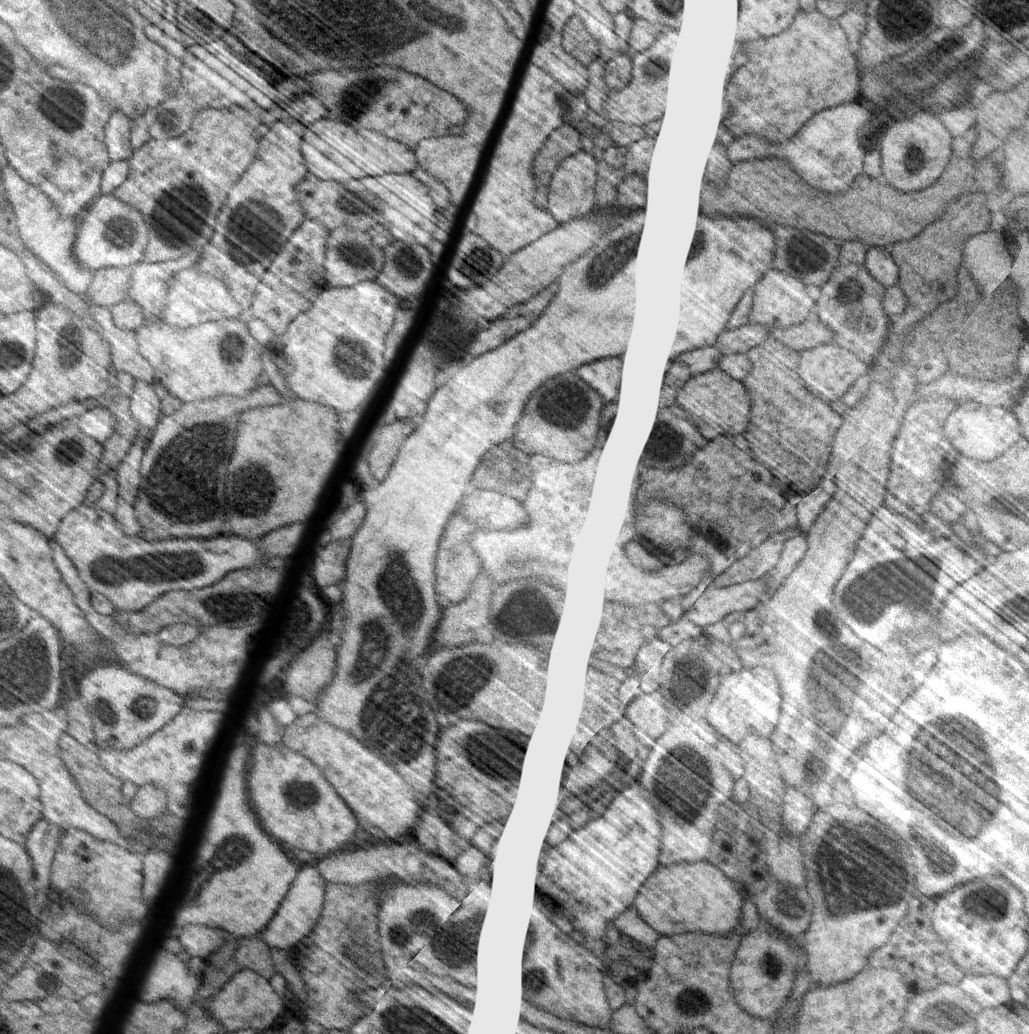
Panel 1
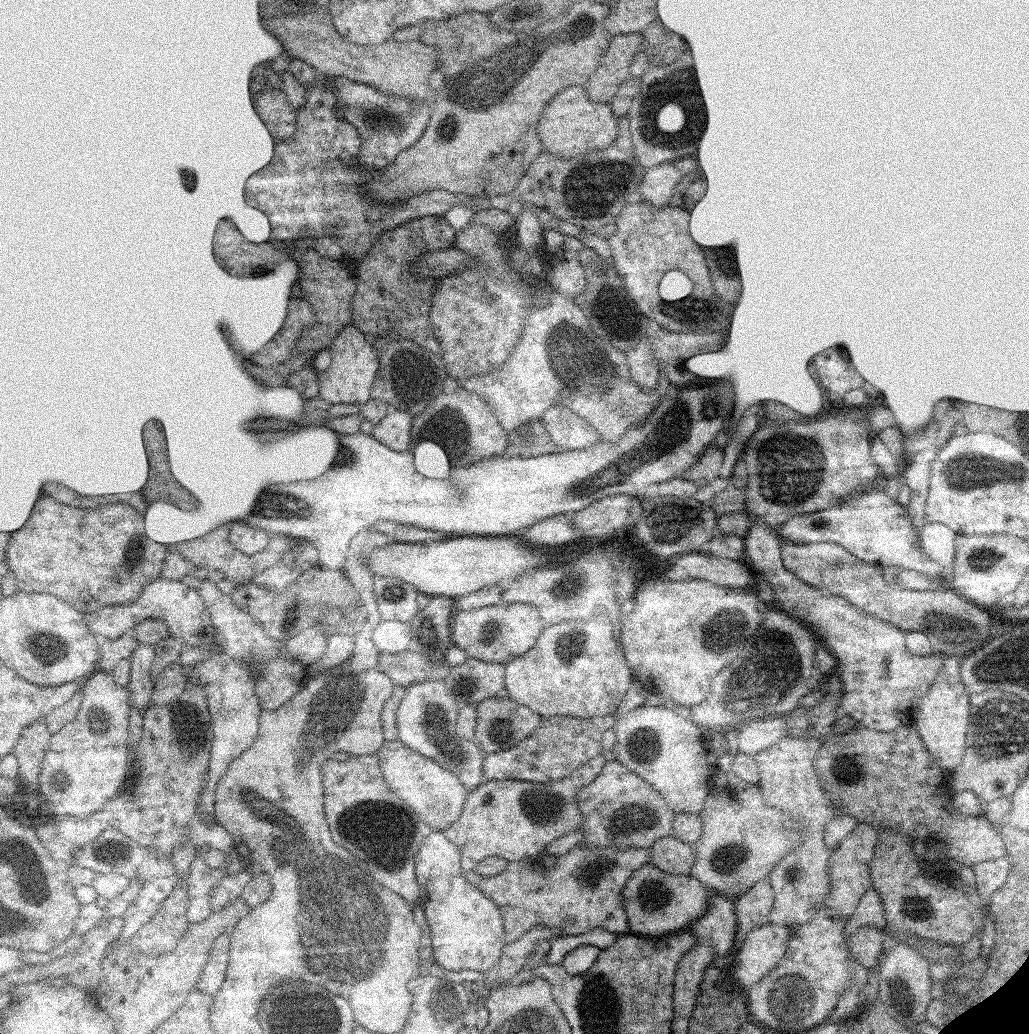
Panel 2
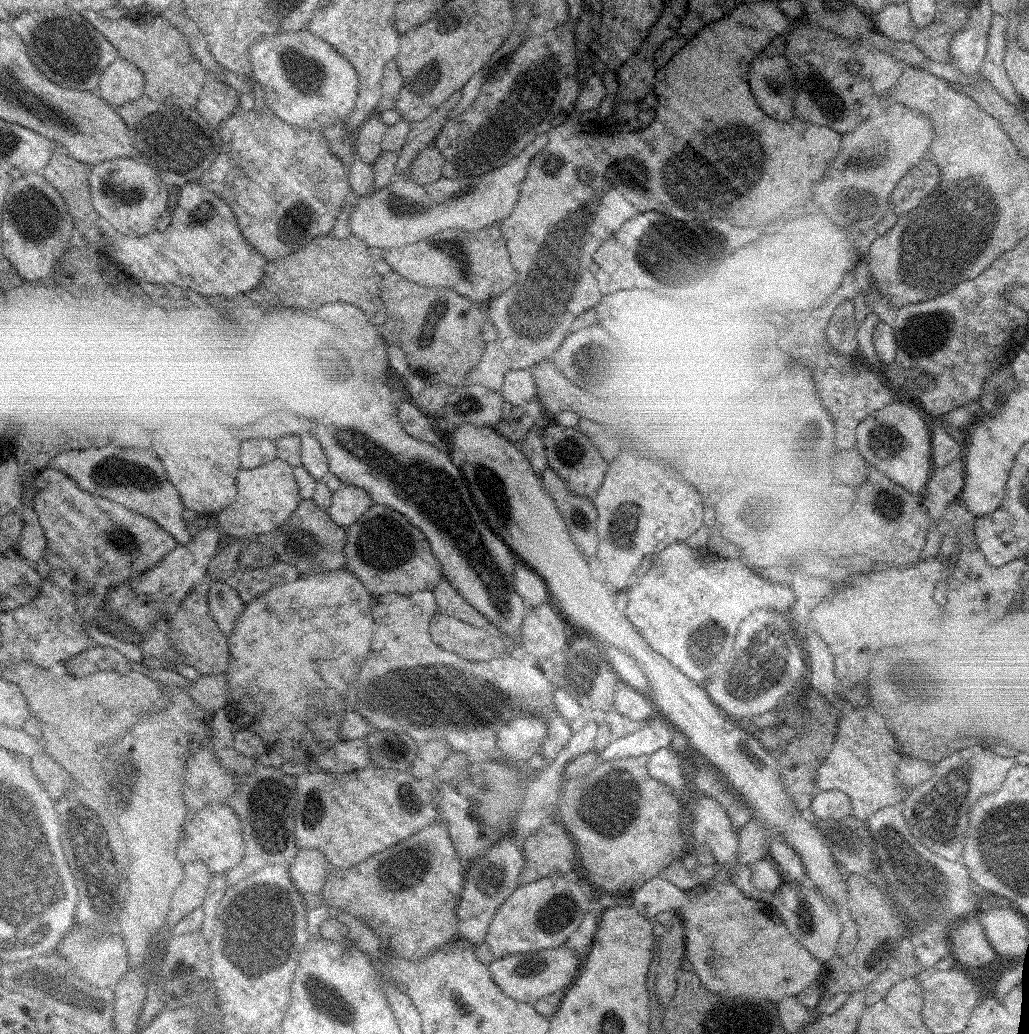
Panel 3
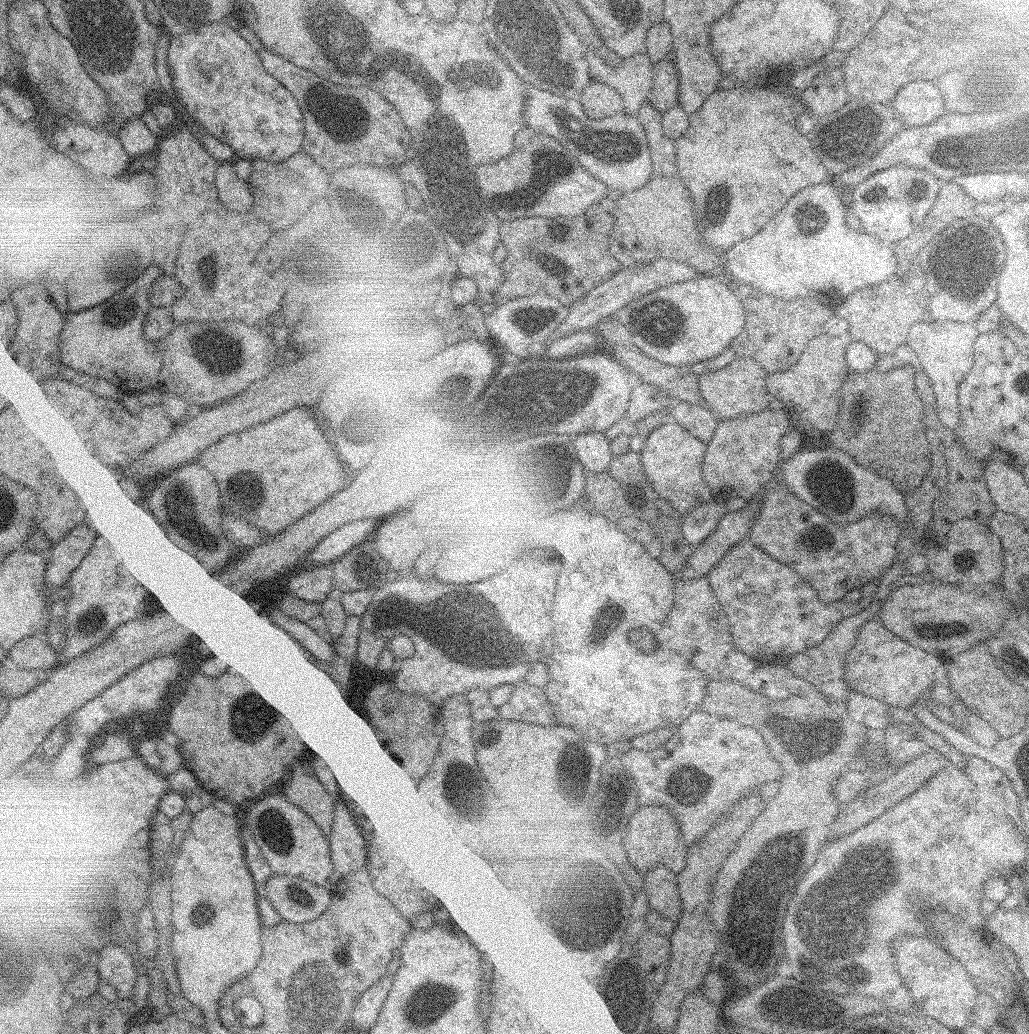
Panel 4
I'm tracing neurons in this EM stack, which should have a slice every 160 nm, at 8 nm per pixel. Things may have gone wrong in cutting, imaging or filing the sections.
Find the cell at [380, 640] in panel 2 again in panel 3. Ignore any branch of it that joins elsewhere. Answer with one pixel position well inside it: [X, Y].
[517, 388]

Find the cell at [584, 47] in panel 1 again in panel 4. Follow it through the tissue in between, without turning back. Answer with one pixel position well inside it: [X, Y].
[600, 101]

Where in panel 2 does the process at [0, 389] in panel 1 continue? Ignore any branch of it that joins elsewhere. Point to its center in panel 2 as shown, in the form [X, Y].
[788, 781]

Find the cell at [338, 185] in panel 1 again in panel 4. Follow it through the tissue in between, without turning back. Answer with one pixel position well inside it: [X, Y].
[416, 253]

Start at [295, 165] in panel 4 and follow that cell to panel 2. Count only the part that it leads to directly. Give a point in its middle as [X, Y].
[514, 818]

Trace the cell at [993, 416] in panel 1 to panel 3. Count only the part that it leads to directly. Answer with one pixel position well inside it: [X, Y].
[4, 497]

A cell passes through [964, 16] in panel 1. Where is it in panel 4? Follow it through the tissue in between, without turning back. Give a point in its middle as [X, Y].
[920, 103]

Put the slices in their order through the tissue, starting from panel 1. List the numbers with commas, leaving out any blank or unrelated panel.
1, 2, 3, 4

